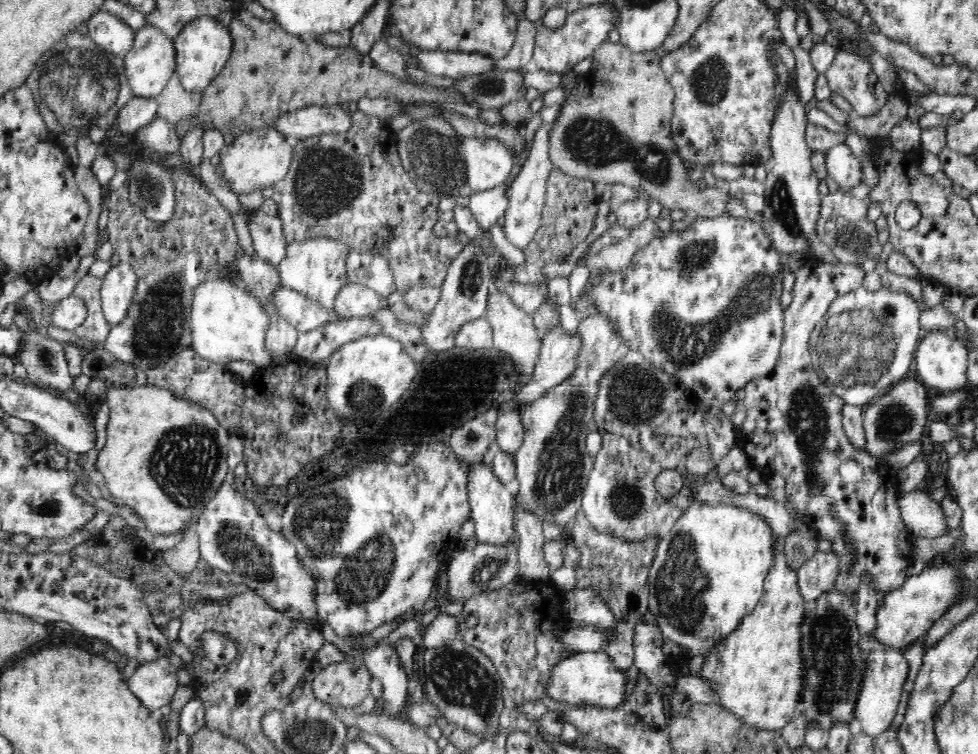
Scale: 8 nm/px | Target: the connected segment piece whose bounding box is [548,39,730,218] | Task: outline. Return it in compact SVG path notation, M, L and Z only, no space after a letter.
M603 40L593 52L590 72L580 75L572 88L564 92L564 102L548 133L548 156L553 166L569 177L588 181L591 184L624 184L638 191L646 191L652 199L673 210L684 210L698 218L715 217L726 212L730 195L724 184L699 188L688 178L684 160L677 155L671 139L673 100L671 84L660 69L663 55L656 50L634 52L622 43Z

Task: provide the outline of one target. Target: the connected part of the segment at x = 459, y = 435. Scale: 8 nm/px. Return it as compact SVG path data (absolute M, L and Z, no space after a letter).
M490 408L453 430L449 446L457 454L458 460L469 465L483 462L490 443L494 444L498 413L496 408Z

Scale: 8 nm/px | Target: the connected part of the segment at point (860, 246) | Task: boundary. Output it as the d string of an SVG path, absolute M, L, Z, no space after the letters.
M833 188L826 196L821 196L815 235L820 242L824 242L839 262L846 264L864 264L872 256L879 256L882 245L878 239L875 222L868 220L868 206L863 200L856 199L840 188Z

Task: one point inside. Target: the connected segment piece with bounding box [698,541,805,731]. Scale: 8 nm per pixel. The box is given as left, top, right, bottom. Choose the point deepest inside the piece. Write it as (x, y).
(755, 671)

